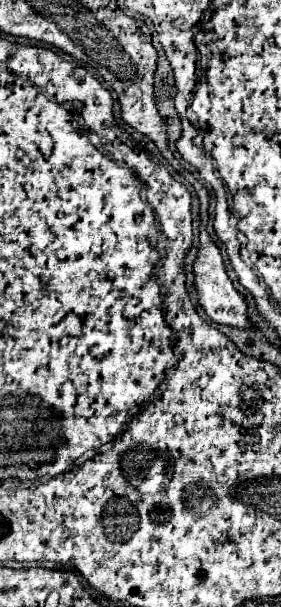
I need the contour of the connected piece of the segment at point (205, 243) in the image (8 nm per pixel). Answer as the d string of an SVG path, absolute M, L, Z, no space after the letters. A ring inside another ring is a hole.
M208 215L202 217L202 235L200 235L200 253L198 253L198 259L194 263L194 277L196 277L196 289L198 289L198 295L200 295L200 305L204 307L206 315L214 321L214 323L220 323L220 325L228 325L228 327L240 327L240 329L248 329L252 327L250 325L250 319L248 319L248 303L244 299L244 295L240 295L226 269L224 269L224 261L222 261L222 255L220 255L220 249L214 245L214 241L210 239L208 241L208 231L206 231L206 223L208 223Z

